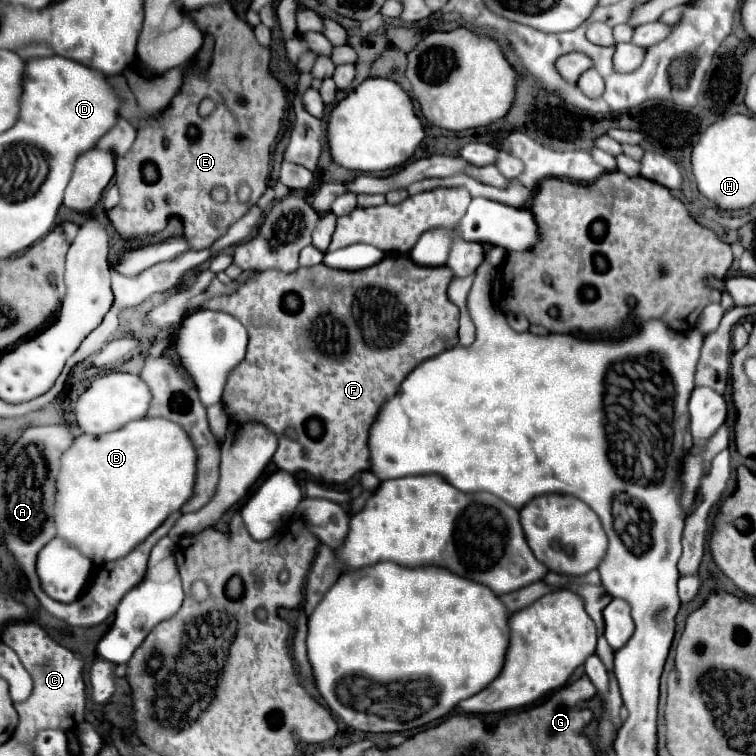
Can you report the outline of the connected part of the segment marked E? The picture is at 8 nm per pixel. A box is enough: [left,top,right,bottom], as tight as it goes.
[107,4,289,250]

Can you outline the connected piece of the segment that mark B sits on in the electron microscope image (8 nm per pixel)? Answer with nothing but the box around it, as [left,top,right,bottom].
[53,418,195,562]

